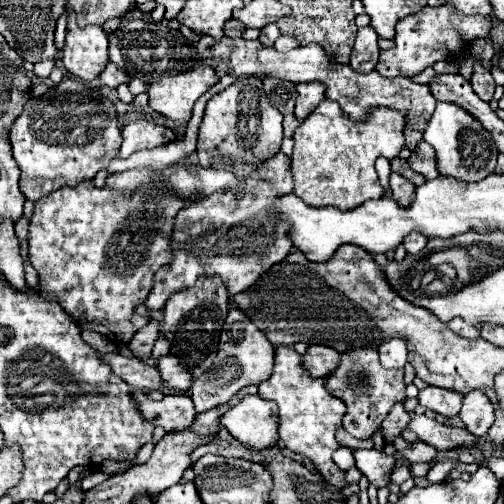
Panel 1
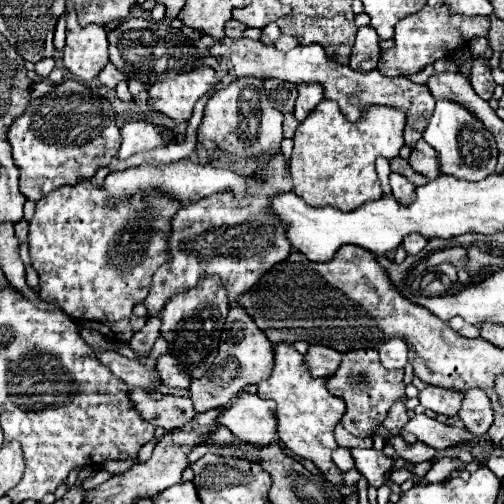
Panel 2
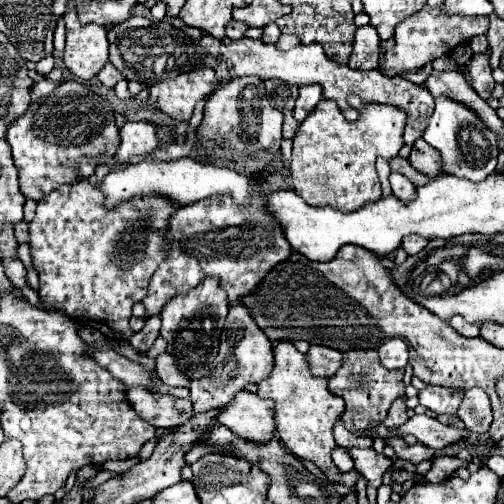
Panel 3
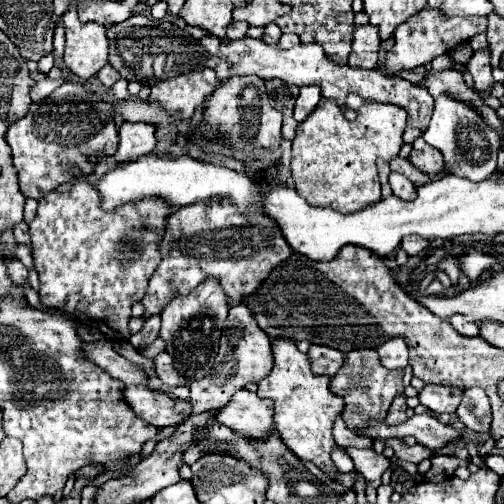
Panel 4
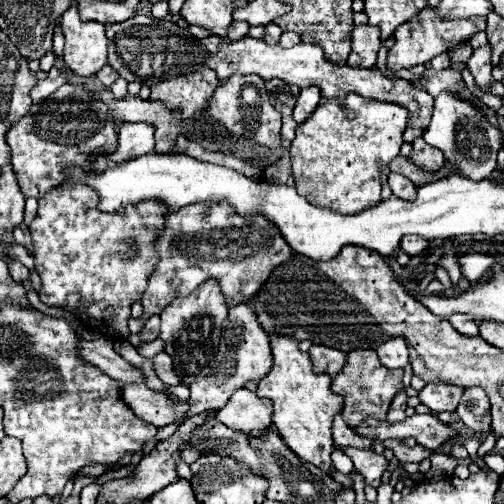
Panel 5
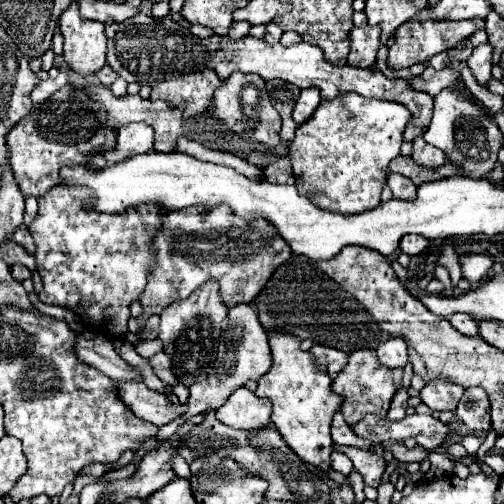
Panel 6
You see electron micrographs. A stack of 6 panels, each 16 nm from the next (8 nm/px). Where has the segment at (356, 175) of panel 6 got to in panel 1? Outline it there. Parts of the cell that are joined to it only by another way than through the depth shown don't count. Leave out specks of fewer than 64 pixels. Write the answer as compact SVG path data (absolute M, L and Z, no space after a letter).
M322 100L316 110L296 128L294 132L294 152L290 172L294 176L294 192L308 206L334 206L340 210L354 210L366 200L376 200L384 196L384 190L378 182L378 174L374 170L374 162L378 156L396 158L404 146L404 114L392 108L374 108L368 112L364 120L350 122L340 106L334 100Z

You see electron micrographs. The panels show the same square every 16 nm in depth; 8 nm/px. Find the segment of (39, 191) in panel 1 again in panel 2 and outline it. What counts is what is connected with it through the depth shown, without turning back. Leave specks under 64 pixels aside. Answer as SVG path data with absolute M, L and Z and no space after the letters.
M78 80L60 82L48 96L32 100L26 112L8 130L8 142L12 146L14 162L20 170L20 192L28 200L40 200L42 196L64 184L76 184L82 178L94 176L100 166L108 166L116 156L120 140L122 138L116 126L116 112L108 98L104 98L96 86L84 86Z

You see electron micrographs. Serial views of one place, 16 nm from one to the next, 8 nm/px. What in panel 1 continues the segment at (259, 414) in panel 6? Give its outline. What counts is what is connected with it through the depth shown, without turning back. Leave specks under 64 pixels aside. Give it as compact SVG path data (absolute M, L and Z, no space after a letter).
M242 396L236 406L220 416L220 424L226 426L242 444L256 450L278 442L276 402L262 400L260 396Z

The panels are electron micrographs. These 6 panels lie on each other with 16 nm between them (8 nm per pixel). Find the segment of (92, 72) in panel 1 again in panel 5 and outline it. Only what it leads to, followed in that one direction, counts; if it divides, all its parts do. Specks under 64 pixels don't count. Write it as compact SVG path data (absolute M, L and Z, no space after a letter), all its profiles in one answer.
M74 2L62 14L60 26L66 38L66 44L64 44L66 66L80 76L96 74L106 64L108 40L104 34L104 24L82 22Z

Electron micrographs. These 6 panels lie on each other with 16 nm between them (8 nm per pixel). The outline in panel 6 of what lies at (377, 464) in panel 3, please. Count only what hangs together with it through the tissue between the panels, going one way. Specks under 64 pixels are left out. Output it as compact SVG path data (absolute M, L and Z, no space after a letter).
M334 444L334 450L346 454L352 460L354 470L358 474L362 474L366 486L374 486L374 488L380 486L380 478L382 478L382 472L386 468L386 462L382 458L378 458L372 450L358 450L358 448L338 446L338 444Z

